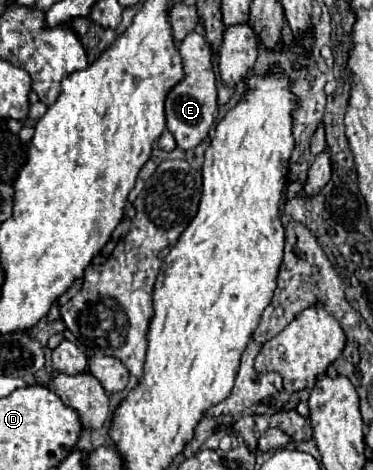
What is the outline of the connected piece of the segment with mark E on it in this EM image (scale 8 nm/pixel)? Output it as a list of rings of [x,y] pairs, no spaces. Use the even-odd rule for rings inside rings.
[[[196,31],[188,33],[184,41],[178,45],[182,57],[184,79],[176,83],[166,95],[166,129],[174,135],[178,149],[194,149],[210,131],[216,119],[218,103],[216,103],[216,77],[212,71],[212,53],[202,35]]]

